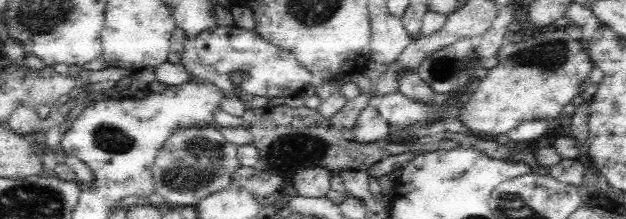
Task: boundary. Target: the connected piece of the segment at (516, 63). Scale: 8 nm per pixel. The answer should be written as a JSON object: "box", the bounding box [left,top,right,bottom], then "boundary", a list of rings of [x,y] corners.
{"box":[461,30,596,134],"boundary":[[[554,30],[546,32],[542,36],[536,36],[534,40],[528,42],[511,42],[505,39],[502,47],[497,52],[498,64],[491,68],[474,88],[463,104],[461,110],[462,124],[468,126],[474,132],[484,132],[484,134],[507,134],[508,130],[516,128],[519,124],[535,120],[554,120],[560,115],[562,108],[572,102],[572,98],[580,95],[584,86],[588,84],[588,75],[596,64],[589,55],[588,48],[578,47],[581,40],[574,40],[566,30]]]}

